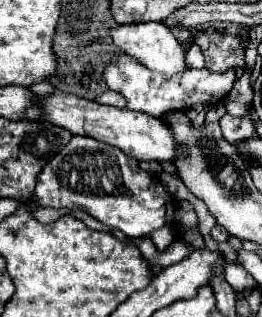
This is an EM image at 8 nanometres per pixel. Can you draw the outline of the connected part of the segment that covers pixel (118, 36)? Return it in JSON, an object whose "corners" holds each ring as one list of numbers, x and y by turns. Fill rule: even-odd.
{"corners":[[148,21,148,23,136,23,136,25,120,25,110,31,112,41,116,47,120,47,122,53,136,57,142,65,146,65,152,71,158,71,162,75,176,75,180,71,186,71,186,49,178,43,178,39,168,31,168,27,162,21]]}

